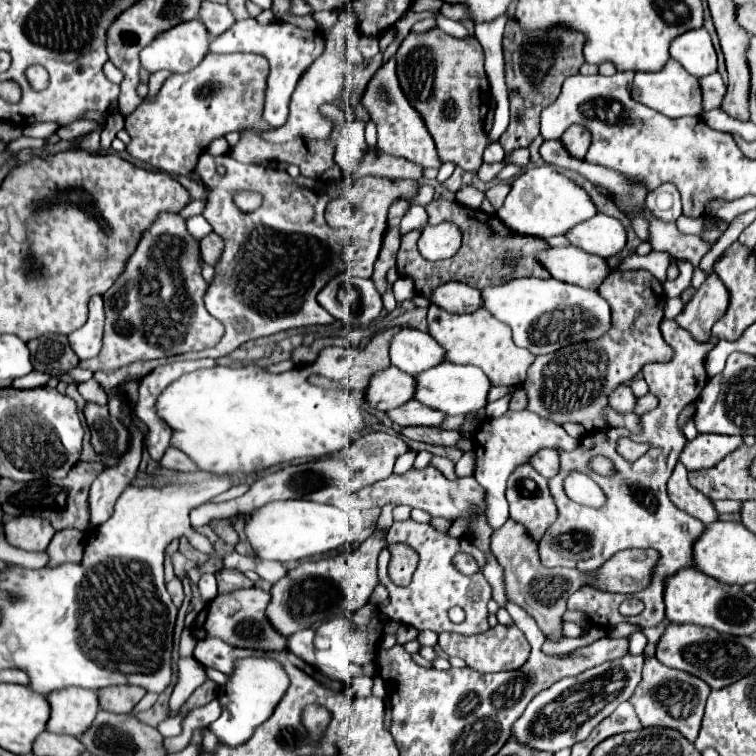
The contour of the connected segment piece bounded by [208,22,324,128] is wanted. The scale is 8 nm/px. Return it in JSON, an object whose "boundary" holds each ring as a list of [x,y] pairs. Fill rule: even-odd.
{"boundary":[[[234,22],[226,32],[210,40],[208,52],[222,54],[222,52],[252,52],[260,54],[270,64],[270,74],[266,78],[266,108],[264,108],[264,120],[272,126],[282,126],[288,118],[288,102],[296,88],[296,80],[300,80],[302,72],[322,54],[322,36],[312,30],[302,30],[292,24],[274,22],[268,26],[260,26],[258,22]]]}

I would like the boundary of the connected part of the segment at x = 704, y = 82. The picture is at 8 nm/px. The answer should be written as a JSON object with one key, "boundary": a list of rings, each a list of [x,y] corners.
{"boundary":[[[718,72],[702,76],[698,82],[700,82],[700,90],[702,90],[702,114],[706,114],[708,110],[714,110],[720,106],[722,96],[726,94],[726,86]]]}

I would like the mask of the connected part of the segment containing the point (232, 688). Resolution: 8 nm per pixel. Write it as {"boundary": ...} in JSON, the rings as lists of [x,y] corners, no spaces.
{"boundary":[[[240,658],[234,664],[232,674],[228,676],[228,682],[218,688],[218,702],[222,708],[222,714],[216,722],[210,724],[210,730],[218,736],[220,742],[238,746],[244,740],[248,740],[254,730],[266,722],[282,696],[286,694],[290,686],[290,678],[282,664],[274,658]]]}

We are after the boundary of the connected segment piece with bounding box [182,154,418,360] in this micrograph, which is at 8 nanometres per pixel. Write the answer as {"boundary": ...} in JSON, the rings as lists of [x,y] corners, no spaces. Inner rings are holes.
{"boundary":[[[202,154],[198,170],[204,186],[208,188],[202,216],[224,240],[224,250],[214,266],[216,274],[204,294],[204,304],[214,318],[222,320],[226,334],[214,348],[184,354],[182,358],[186,360],[220,358],[248,340],[270,336],[288,328],[332,324],[334,318],[316,302],[316,294],[338,272],[352,272],[360,278],[372,276],[388,226],[388,206],[398,198],[410,200],[418,190],[418,182],[414,180],[388,180],[376,176],[353,180],[345,198],[352,202],[352,196],[358,196],[354,202],[358,202],[360,222],[354,238],[346,238],[324,220],[324,210],[332,196],[320,196],[318,180],[304,176],[292,178],[280,168],[266,168],[262,164],[242,164],[232,160],[228,154]],[[218,166],[226,166],[224,176],[216,172]],[[244,190],[262,194],[262,204],[254,212],[242,212],[234,204],[234,194]],[[304,204],[310,204],[314,212],[306,212],[304,216]]]}

